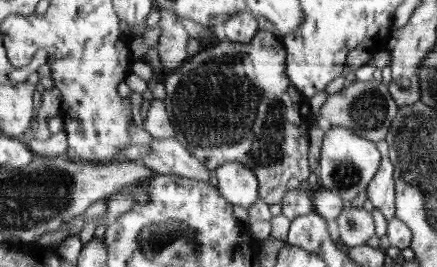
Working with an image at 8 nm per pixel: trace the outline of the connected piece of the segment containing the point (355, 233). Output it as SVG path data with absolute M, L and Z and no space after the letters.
M350 207L337 216L340 242L349 247L366 245L375 234L374 217L364 207Z

